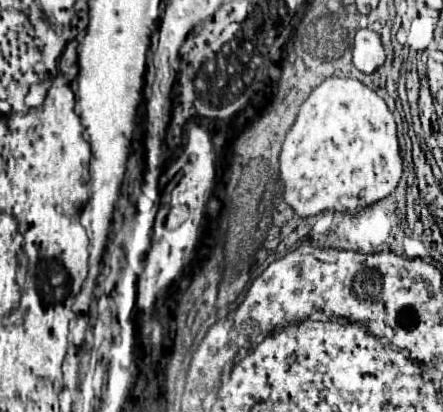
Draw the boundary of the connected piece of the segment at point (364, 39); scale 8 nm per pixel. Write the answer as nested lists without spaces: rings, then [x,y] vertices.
[[[368,27],[356,31],[352,53],[354,53],[354,65],[362,73],[372,73],[384,63],[382,39],[374,29],[368,29]]]

